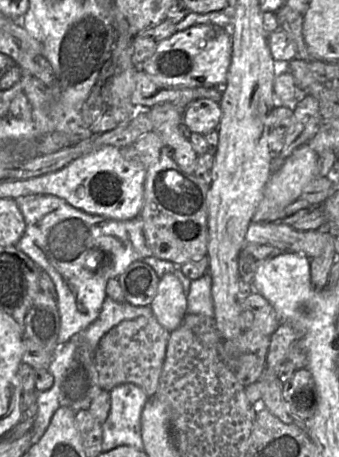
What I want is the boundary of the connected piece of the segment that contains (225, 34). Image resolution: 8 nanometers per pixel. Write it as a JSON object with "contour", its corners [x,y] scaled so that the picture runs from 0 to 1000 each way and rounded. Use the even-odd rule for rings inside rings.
{"contour":[[[587,53],[522,70],[475,92],[413,151],[499,190],[661,190],[681,131],[681,74],[658,59]]]}

